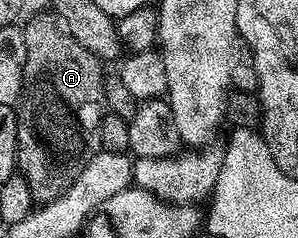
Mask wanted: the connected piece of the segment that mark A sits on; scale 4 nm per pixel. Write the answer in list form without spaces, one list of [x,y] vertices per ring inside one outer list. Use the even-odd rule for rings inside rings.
[[[53,18],[34,19],[22,27],[24,33],[24,81],[22,97],[16,104],[18,124],[16,145],[18,146],[17,174],[28,181],[35,204],[51,203],[60,197],[76,181],[82,171],[82,164],[102,150],[100,125],[106,101],[106,79],[102,75],[103,60],[97,59],[80,41],[76,41]]]

